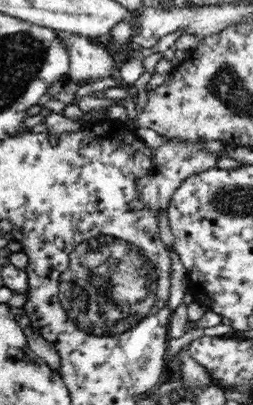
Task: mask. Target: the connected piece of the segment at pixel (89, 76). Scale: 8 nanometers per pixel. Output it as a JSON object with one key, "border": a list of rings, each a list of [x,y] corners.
{"border":[[[62,32],[59,39],[69,55],[66,76],[77,83],[90,83],[105,77],[116,77],[120,62],[104,42],[94,43],[89,37]]]}

